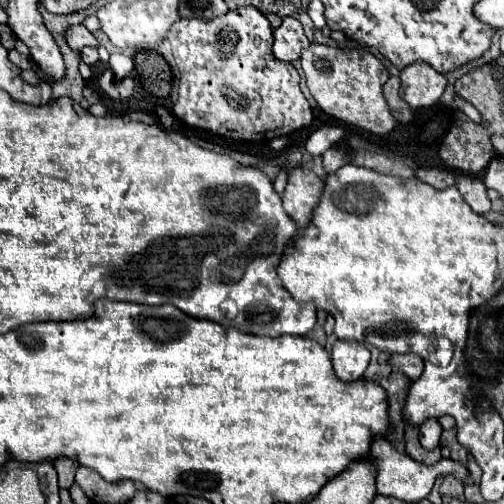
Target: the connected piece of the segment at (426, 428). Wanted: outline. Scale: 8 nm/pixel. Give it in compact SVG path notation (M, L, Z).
M428 418L428 422L424 422L420 426L420 444L426 448L426 450L434 450L438 448L440 444L440 434L442 434L442 426L438 420L434 418Z

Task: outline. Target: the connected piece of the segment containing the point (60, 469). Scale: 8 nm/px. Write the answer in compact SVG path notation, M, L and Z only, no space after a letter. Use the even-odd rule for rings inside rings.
M60 456L54 460L54 468L58 472L58 482L60 482L60 488L70 488L72 482L74 482L74 472L76 472L76 462L72 462L72 458L66 458L66 456Z

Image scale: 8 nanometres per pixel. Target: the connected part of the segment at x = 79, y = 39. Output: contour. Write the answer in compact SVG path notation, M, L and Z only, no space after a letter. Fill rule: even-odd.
M70 26L68 34L68 46L74 50L80 50L84 46L100 46L100 42L94 38L94 34L90 30L86 30L86 26Z

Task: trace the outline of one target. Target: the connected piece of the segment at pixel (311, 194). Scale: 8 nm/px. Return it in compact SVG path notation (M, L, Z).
M294 168L288 172L288 184L282 194L284 210L292 216L298 228L308 226L314 206L318 206L324 192L324 180L308 168Z

